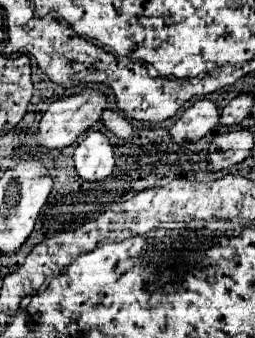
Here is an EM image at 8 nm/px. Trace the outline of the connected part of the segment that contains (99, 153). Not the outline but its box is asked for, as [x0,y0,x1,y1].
[74,130,114,180]

